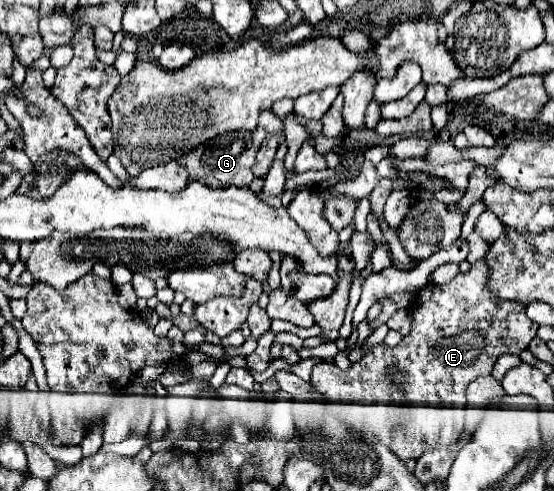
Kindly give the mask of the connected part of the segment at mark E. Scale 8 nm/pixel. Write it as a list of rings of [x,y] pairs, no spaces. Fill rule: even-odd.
[[[480,259],[472,265],[468,273],[456,275],[448,285],[428,283],[416,293],[416,299],[410,307],[412,329],[396,347],[374,347],[360,361],[352,363],[350,369],[342,371],[334,363],[318,363],[312,369],[312,385],[328,399],[342,403],[410,403],[410,405],[466,405],[466,387],[470,381],[490,375],[494,361],[502,353],[520,355],[532,337],[536,335],[538,323],[530,321],[524,313],[522,303],[502,301],[492,297],[486,289],[486,261]]]

